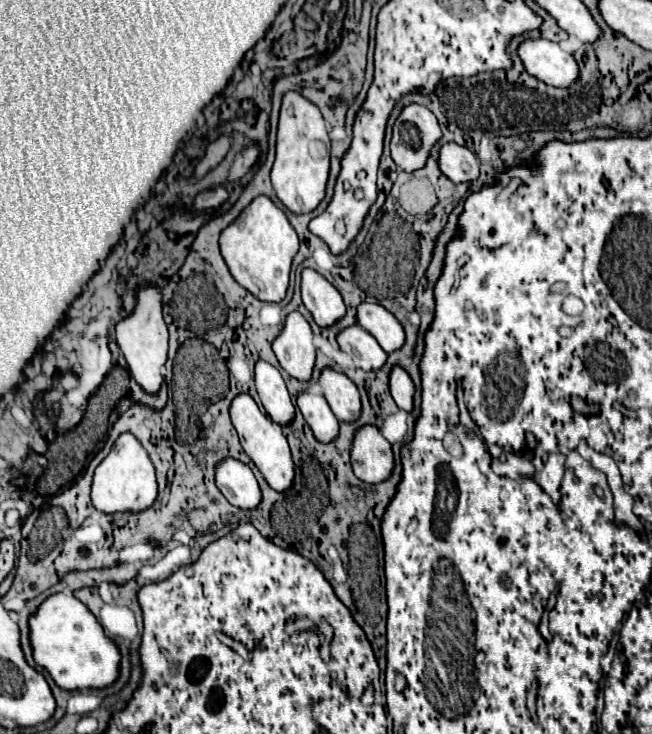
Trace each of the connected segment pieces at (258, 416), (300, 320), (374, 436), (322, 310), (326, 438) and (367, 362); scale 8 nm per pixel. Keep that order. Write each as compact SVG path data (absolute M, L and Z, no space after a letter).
M238 393L230 403L230 419L240 435L240 443L246 451L246 455L254 461L254 465L260 469L262 477L268 481L268 485L276 491L286 491L288 477L286 473L294 473L294 463L290 457L290 447L286 437L282 435L280 427L272 423L256 405L256 401L248 393Z
M300 311L286 315L284 327L272 343L272 351L288 375L300 381L310 379L316 349L312 345L312 329Z
M362 425L354 433L350 449L350 465L354 475L366 483L380 483L386 477L390 477L394 457L390 443L382 437L378 427Z
M314 269L302 271L300 291L302 291L304 307L312 313L314 321L322 327L332 325L336 319L340 319L346 313L342 295L336 291L336 287L330 281L326 281Z
M308 391L298 393L298 409L310 425L314 437L322 443L330 443L338 435L338 419L332 413L324 395L312 395Z
M358 323L342 329L336 335L336 341L340 349L352 357L354 365L364 369L364 371L374 371L380 369L386 361L386 351L378 345L378 341L362 329Z

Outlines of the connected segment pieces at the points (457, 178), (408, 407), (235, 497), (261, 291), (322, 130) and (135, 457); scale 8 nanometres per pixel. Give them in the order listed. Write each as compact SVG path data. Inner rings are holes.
M444 143L438 153L438 167L454 183L470 183L478 177L476 155L460 145Z
M394 365L390 369L390 393L396 401L396 405L404 411L412 411L412 395L414 395L414 383L408 377L408 373Z
M234 457L216 463L214 481L220 493L240 509L254 509L260 503L260 487L254 473Z
M258 195L232 225L220 233L222 257L234 279L260 301L280 301L288 287L292 257L298 251L298 235L286 213L270 197Z
M288 91L282 97L278 135L276 135L276 159L272 165L272 187L278 199L294 213L308 213L322 201L330 169L330 137L324 117L310 99L298 91Z
M122 433L112 445L110 453L102 459L102 463L94 471L92 481L92 503L102 513L118 513L118 511L142 511L150 507L156 499L158 487L154 477L154 465L146 453L146 449L132 437L132 433Z

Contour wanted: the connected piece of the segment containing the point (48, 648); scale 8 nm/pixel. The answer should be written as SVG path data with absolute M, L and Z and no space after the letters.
M72 593L46 597L28 619L30 647L36 665L44 667L60 689L102 689L116 681L120 653L104 635L102 625Z

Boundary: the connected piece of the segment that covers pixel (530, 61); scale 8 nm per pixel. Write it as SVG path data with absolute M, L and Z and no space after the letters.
M524 39L518 45L518 55L524 69L536 79L554 87L568 87L578 77L574 57L560 49L558 43L548 39Z

